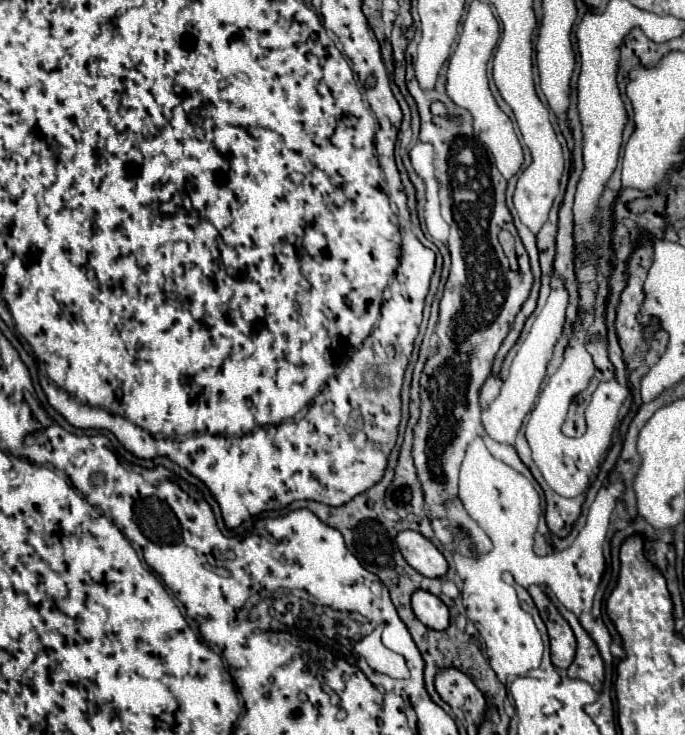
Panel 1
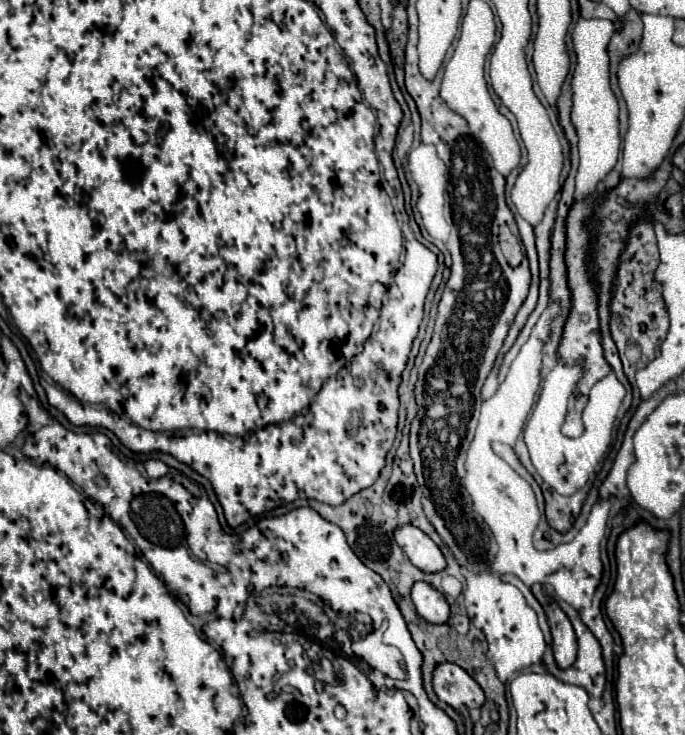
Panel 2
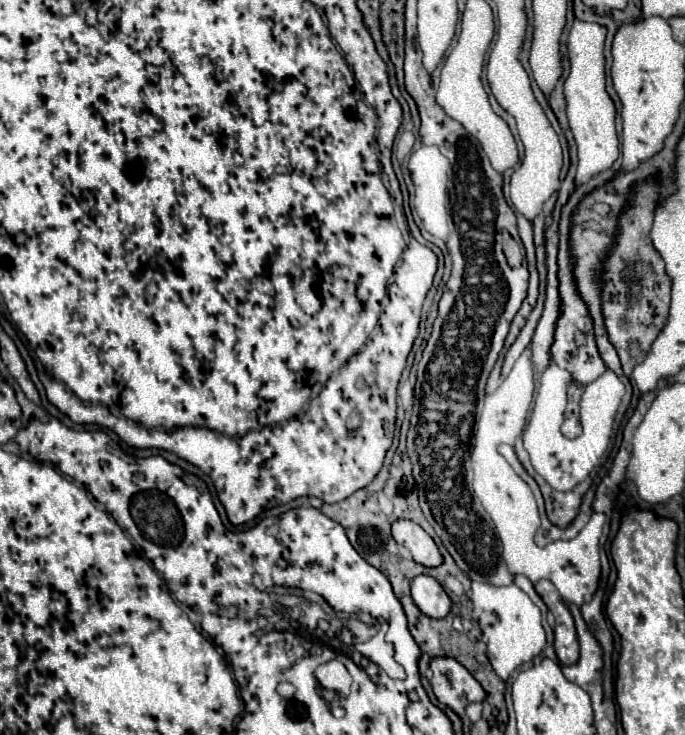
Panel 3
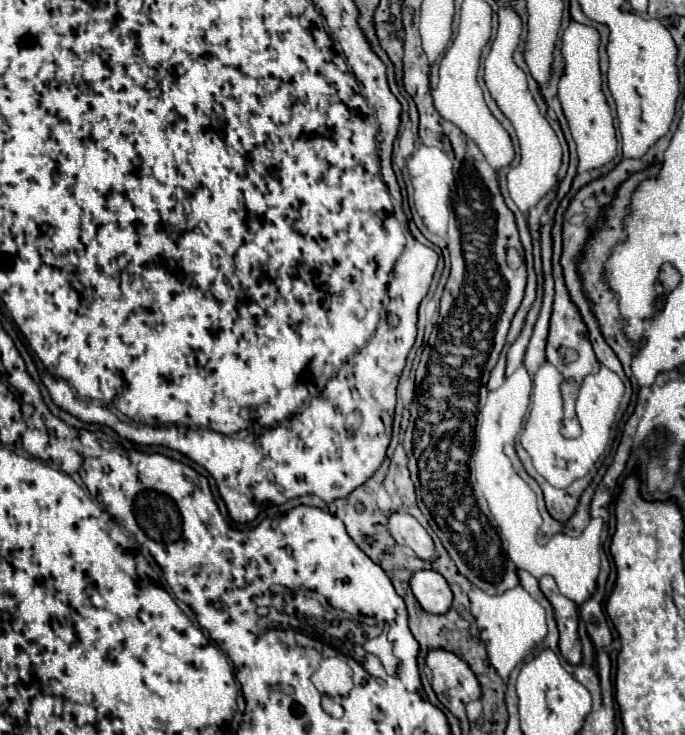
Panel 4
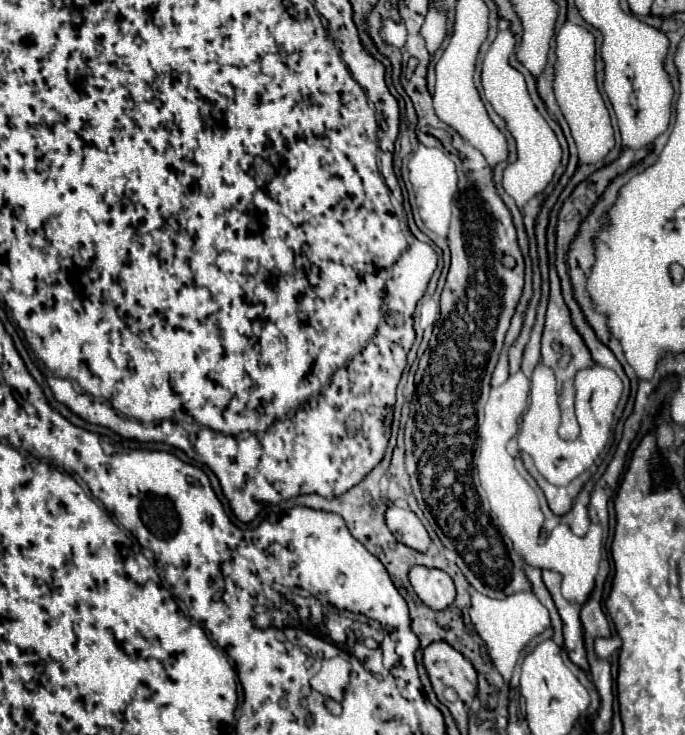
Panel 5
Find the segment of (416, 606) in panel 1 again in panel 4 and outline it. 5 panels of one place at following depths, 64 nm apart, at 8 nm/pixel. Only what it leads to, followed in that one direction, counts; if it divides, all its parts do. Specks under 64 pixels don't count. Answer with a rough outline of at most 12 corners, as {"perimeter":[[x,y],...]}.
{"perimeter":[[432,570],[410,580],[412,594],[430,614],[452,606],[448,582]]}

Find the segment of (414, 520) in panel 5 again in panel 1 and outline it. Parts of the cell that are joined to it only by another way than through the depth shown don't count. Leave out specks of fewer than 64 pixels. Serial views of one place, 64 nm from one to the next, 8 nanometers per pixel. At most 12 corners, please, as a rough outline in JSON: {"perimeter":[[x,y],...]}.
{"perimeter":[[420,532],[396,538],[404,560],[426,578],[442,578],[448,562]]}

